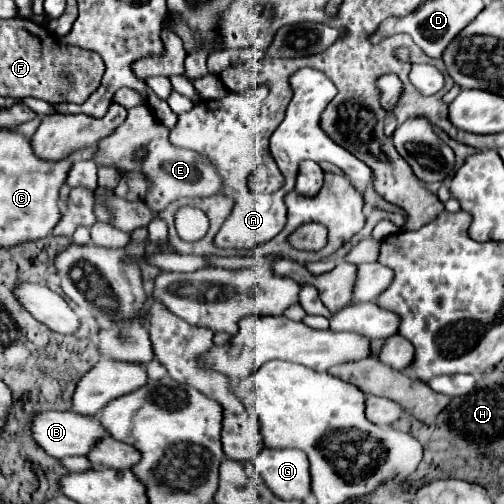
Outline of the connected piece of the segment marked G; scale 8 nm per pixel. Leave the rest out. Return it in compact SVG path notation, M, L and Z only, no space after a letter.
M262 448L252 464L274 496L282 500L304 500L310 494L310 472L304 452Z

